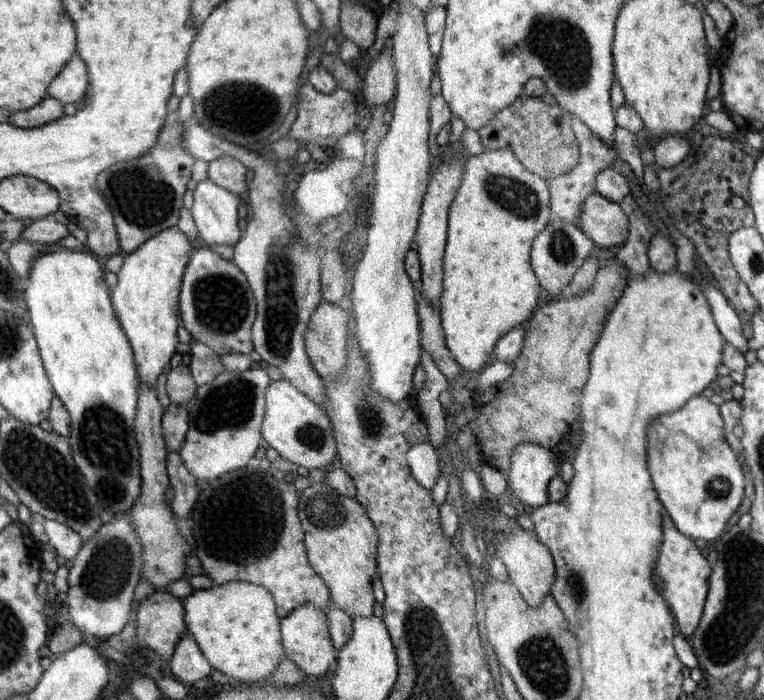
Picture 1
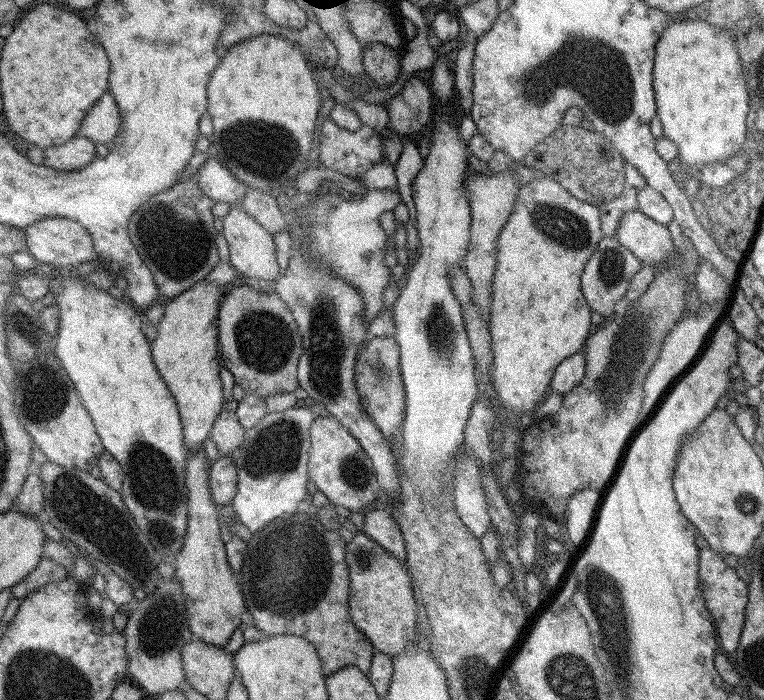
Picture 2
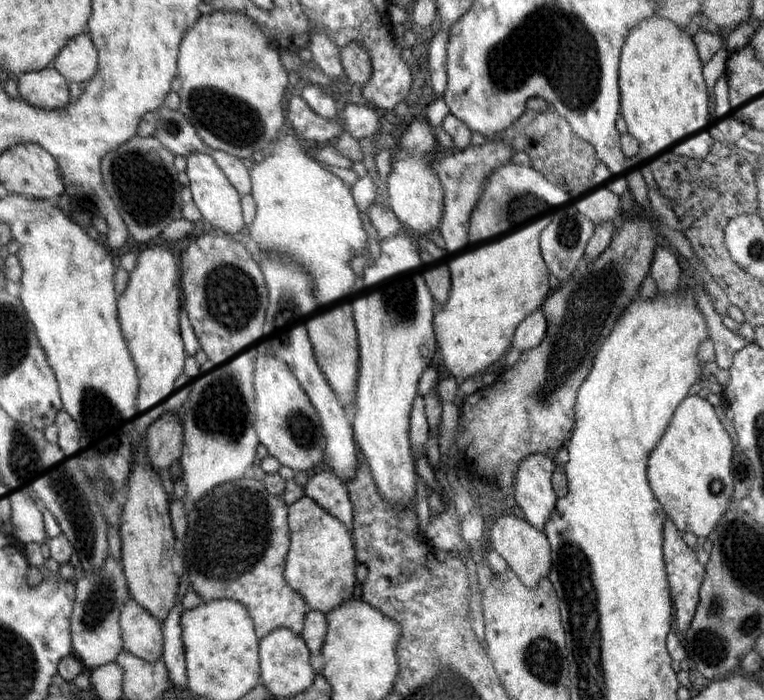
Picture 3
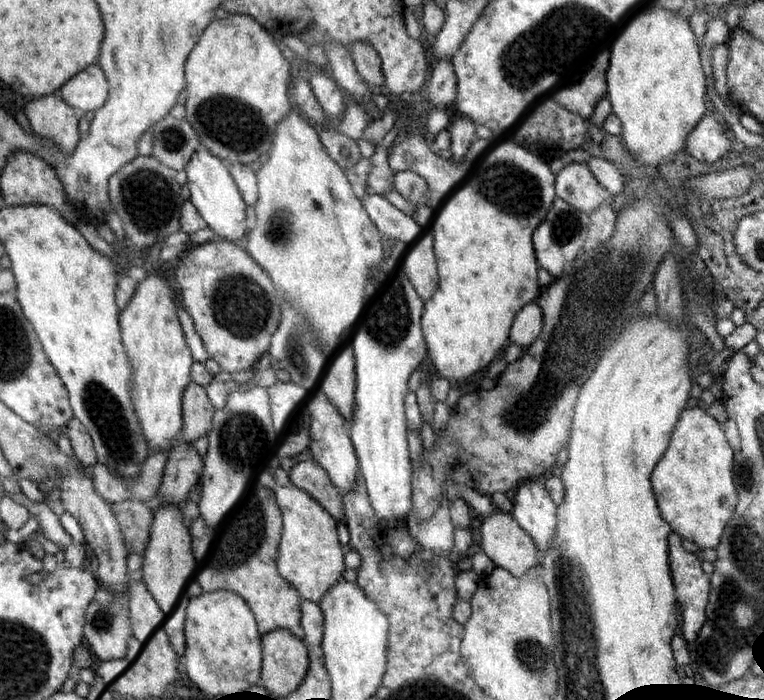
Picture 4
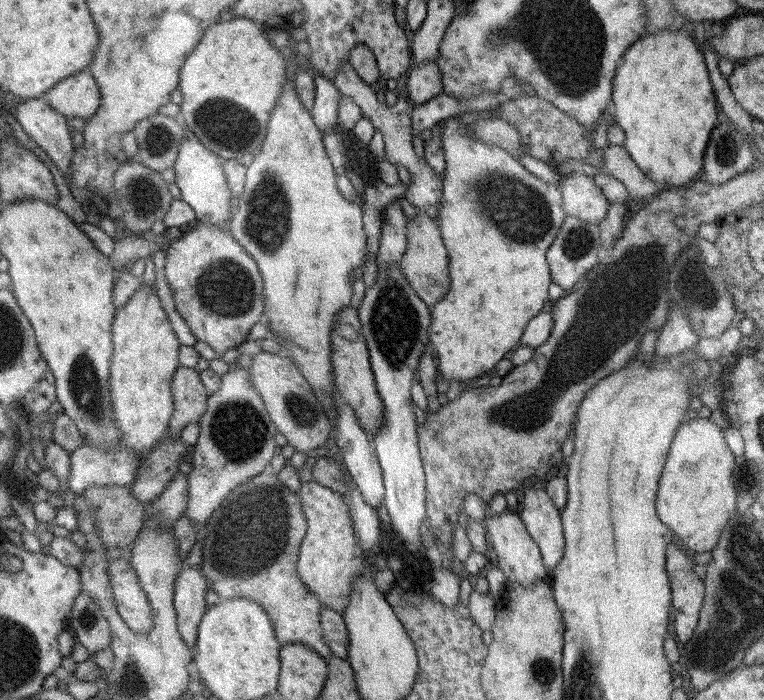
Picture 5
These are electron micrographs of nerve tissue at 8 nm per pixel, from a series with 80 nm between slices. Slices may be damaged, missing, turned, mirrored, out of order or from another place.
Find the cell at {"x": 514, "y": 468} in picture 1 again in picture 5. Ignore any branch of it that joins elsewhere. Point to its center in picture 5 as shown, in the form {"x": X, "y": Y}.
{"x": 542, "y": 517}

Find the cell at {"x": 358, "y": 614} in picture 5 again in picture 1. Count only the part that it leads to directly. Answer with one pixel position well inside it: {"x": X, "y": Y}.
{"x": 368, "y": 666}

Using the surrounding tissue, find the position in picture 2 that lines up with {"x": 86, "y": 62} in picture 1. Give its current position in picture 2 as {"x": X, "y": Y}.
{"x": 115, "y": 92}

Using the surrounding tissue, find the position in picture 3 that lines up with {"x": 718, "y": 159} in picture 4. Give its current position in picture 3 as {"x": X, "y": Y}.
{"x": 710, "y": 160}

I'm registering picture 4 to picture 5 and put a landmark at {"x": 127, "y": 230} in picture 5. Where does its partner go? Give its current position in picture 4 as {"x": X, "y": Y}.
{"x": 130, "y": 232}

